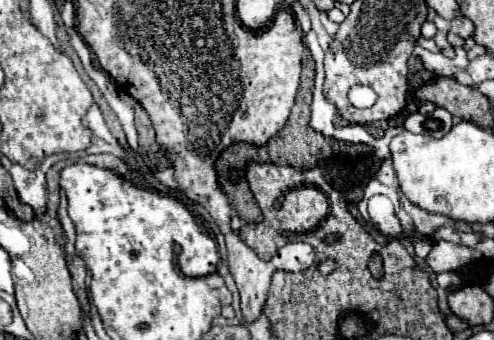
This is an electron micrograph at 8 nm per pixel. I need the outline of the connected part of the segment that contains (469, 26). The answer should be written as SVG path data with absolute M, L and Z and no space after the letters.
M458 16L458 18L454 18L454 20L450 22L450 32L458 34L460 38L468 38L468 36L472 36L472 32L474 32L474 24L472 24L468 18Z

